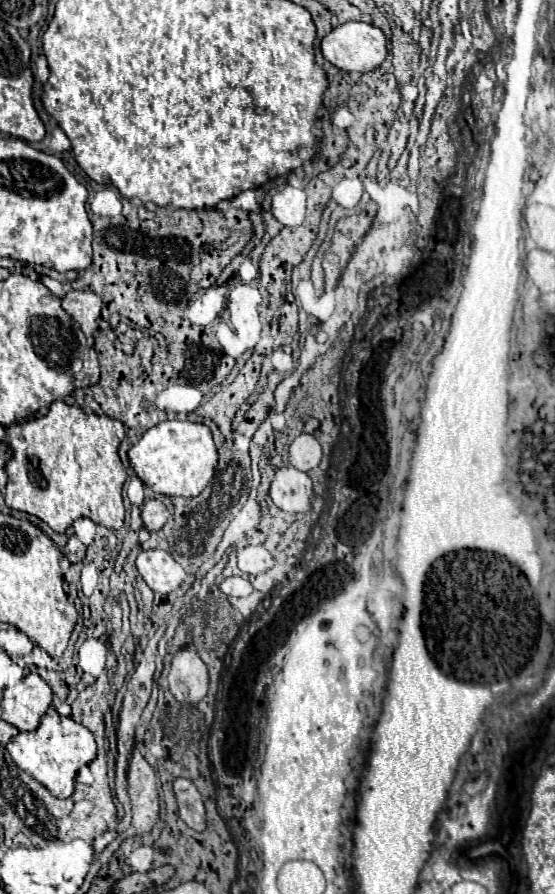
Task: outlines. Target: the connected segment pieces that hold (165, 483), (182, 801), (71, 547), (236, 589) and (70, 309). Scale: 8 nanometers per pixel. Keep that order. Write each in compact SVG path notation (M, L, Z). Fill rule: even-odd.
M162 421L150 427L140 441L128 451L130 465L136 475L160 495L180 495L180 497L196 497L214 477L214 467L218 465L218 449L212 437L212 431L204 423L192 421Z
M176 779L174 781L174 793L178 799L178 811L180 819L194 831L206 829L206 811L202 797L196 789L196 785L190 779Z
M72 535L68 539L68 545L66 545L66 557L68 557L68 561L70 563L78 563L78 561L84 559L84 555L86 555L86 547L80 543L80 539L76 535Z
M228 577L220 583L220 591L232 597L248 597L252 593L252 585L246 577Z
M70 291L62 299L62 307L82 327L84 335L92 337L100 323L102 299L92 291Z

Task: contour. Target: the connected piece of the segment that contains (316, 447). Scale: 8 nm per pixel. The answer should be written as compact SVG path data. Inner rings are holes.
M298 435L290 445L290 465L300 471L312 471L318 467L322 459L322 445L316 441L314 435Z

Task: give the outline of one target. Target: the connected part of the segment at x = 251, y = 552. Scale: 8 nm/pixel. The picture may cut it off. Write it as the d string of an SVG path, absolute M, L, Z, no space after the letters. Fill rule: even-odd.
M262 545L244 547L238 551L238 569L246 575L264 573L264 571L272 569L272 565L274 565L274 559Z

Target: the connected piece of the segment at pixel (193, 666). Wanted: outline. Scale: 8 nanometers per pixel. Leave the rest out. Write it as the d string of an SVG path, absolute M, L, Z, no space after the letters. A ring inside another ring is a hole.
M182 649L176 653L172 661L172 669L168 675L170 693L178 701L198 703L208 693L208 671L198 653L190 649Z

